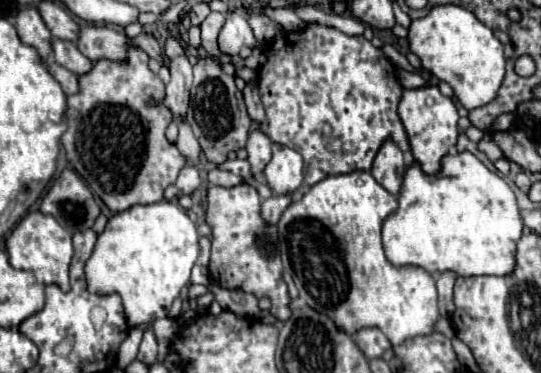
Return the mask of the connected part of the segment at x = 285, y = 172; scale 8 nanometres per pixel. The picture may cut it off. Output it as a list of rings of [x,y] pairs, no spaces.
[[[275,143],[273,157],[263,171],[269,187],[277,195],[293,193],[303,183],[303,157],[295,149]]]

